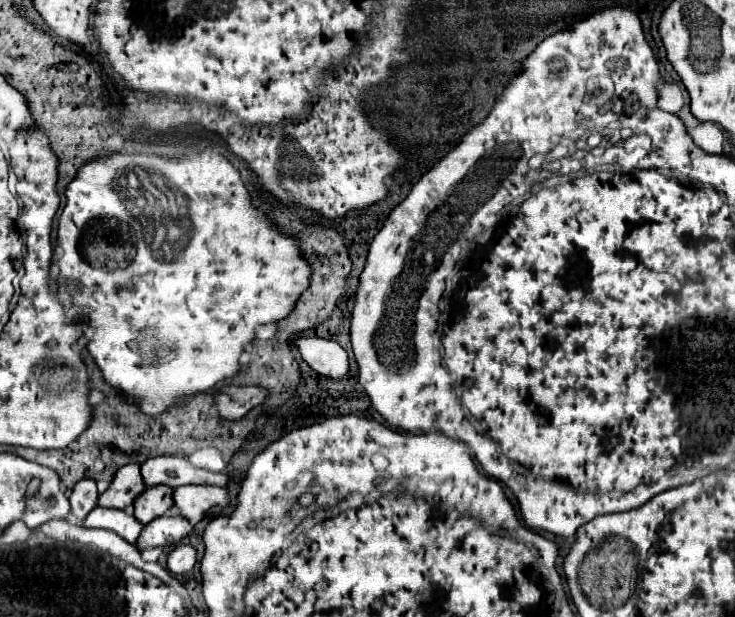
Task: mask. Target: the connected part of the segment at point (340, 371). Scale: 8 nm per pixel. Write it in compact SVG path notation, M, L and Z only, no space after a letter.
M300 338L296 340L296 346L302 354L302 358L322 376L340 380L350 370L348 352L334 340L324 338Z

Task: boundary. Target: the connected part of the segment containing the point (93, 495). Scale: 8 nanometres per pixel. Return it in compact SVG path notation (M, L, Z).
M80 480L72 494L70 494L70 506L72 506L72 516L76 520L84 520L88 516L90 510L96 508L96 500L98 500L98 492L96 492L96 480Z

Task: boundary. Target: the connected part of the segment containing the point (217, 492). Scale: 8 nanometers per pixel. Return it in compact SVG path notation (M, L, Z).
M180 486L174 490L174 504L182 516L198 524L206 516L224 514L230 506L228 490L218 486Z

